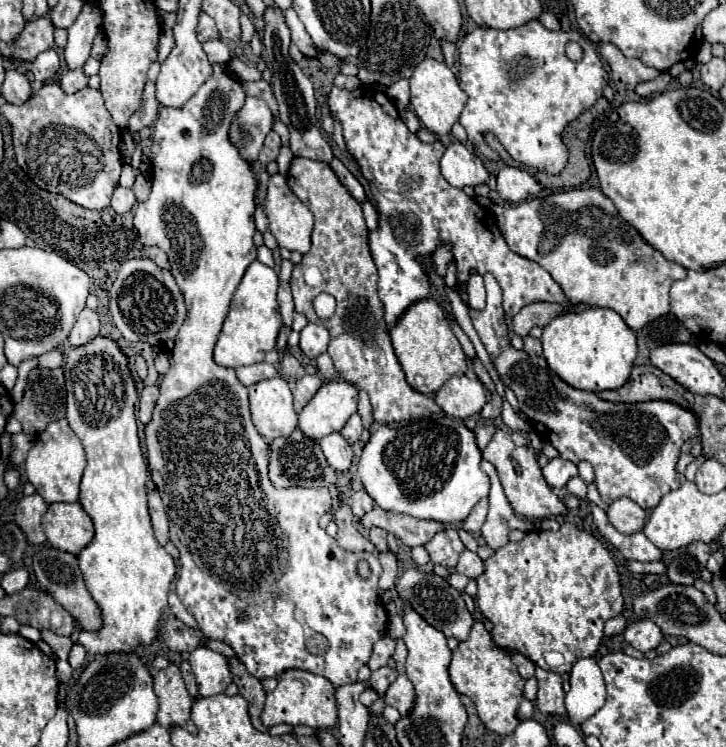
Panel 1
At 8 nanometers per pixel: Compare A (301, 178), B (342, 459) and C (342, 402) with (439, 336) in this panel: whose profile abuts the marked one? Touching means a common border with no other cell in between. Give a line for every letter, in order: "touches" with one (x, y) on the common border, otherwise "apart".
A: touches (403, 370)
B: apart
C: apart

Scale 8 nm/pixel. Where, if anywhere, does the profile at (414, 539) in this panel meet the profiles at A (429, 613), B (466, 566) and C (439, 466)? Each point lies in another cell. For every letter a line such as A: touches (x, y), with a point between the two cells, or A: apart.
A: apart
B: apart
C: touches (410, 515)

